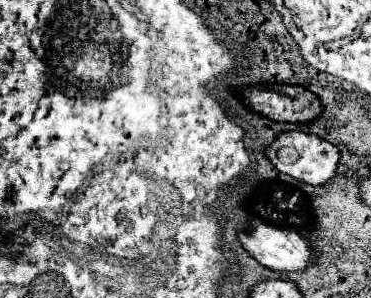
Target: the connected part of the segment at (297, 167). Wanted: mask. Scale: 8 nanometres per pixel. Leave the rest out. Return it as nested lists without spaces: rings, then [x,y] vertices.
[[[303,131],[281,133],[269,147],[265,147],[265,155],[281,173],[291,175],[309,185],[323,185],[325,181],[329,181],[335,175],[339,163],[339,151],[335,145]]]

